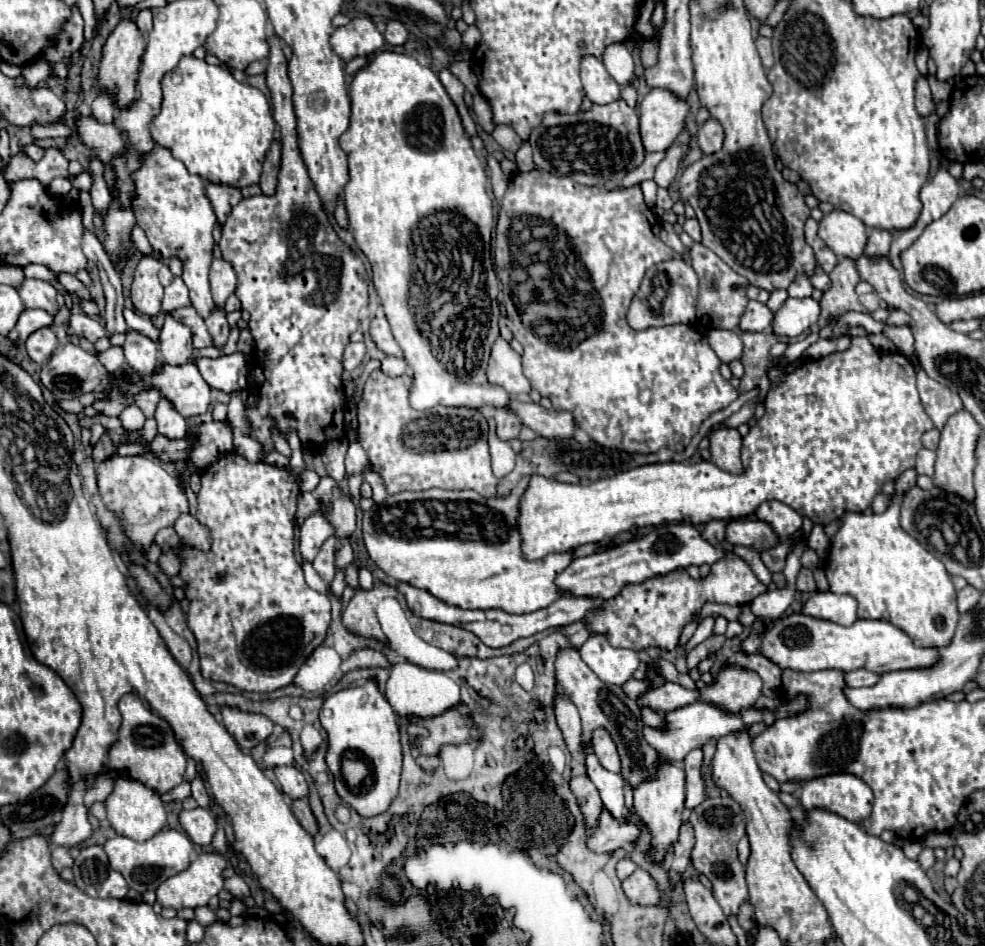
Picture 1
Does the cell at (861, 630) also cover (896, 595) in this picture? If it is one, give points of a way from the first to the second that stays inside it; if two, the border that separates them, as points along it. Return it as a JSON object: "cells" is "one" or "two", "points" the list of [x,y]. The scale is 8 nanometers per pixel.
{"cells":"two","points":[[859,618],[890,621],[892,625],[896,625],[904,633],[907,633],[916,645],[938,648]]}

